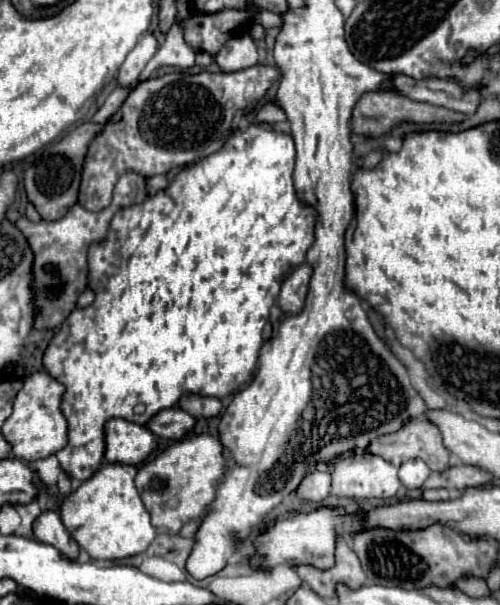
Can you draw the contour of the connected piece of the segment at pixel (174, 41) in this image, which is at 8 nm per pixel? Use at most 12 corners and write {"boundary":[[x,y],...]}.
{"boundary":[[172,26],[140,80],[160,66],[192,68],[196,52],[184,42],[182,28]]}

